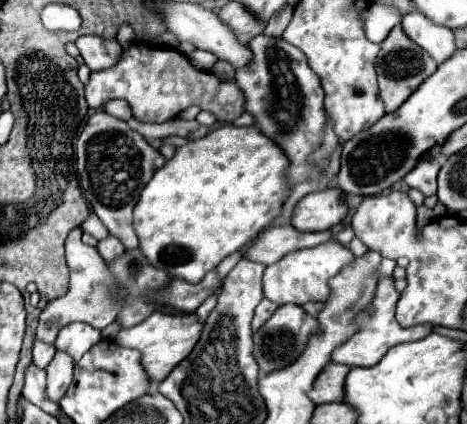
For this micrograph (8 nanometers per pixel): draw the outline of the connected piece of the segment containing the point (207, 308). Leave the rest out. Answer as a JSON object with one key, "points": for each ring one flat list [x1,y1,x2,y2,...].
{"points":[[216,291,214,295,210,295,210,297,208,297,208,299,206,299,206,301,204,301,200,307,198,307,198,311,196,311,198,319,206,319,206,317,208,317,208,313,210,313,210,311,216,307,216,299,218,299,218,293,220,293,220,291]]}

